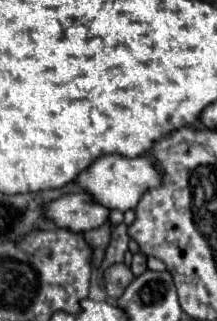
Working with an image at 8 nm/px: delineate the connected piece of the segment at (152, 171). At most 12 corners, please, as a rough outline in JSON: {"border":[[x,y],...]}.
{"border":[[151,156],[97,158],[77,184],[127,212],[161,184]]}

